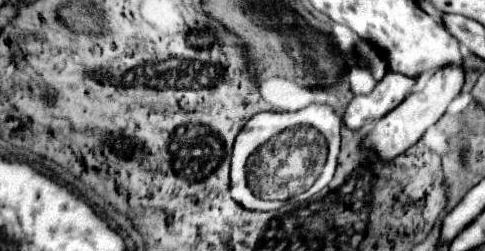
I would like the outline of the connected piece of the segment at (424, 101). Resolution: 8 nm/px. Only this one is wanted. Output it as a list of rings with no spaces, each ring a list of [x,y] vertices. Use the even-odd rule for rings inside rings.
[[[442,67],[438,71],[434,71],[424,87],[424,91],[414,97],[410,95],[408,99],[404,99],[396,109],[392,109],[388,115],[384,115],[382,119],[378,119],[364,135],[364,149],[376,151],[376,155],[380,155],[380,159],[384,159],[384,163],[392,161],[396,155],[404,153],[406,149],[410,149],[414,143],[420,141],[420,137],[424,135],[424,131],[434,125],[448,109],[450,101],[460,93],[464,85],[464,71],[460,67]]]

